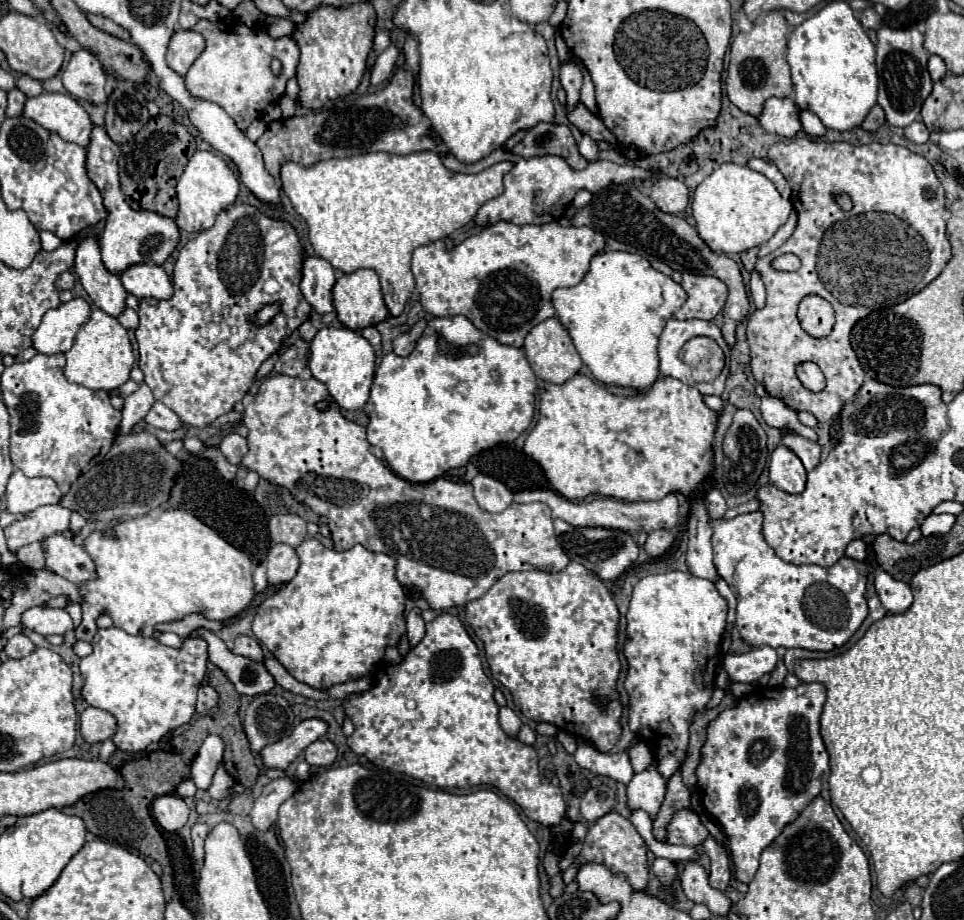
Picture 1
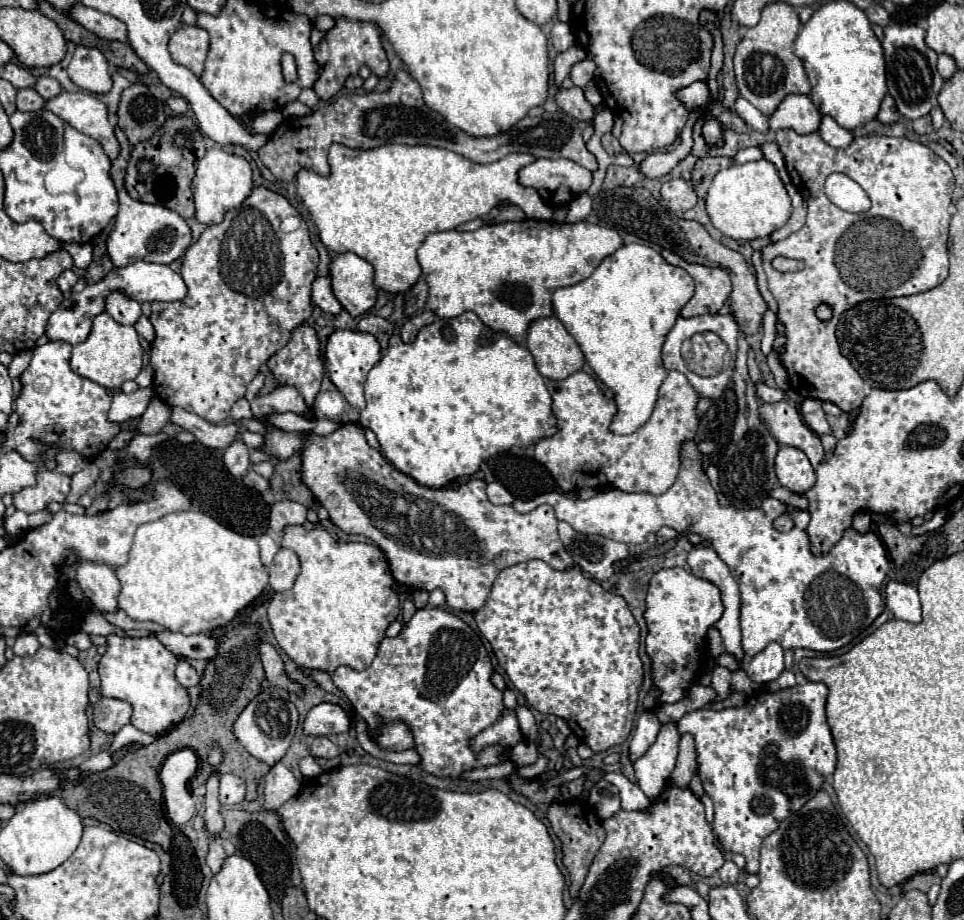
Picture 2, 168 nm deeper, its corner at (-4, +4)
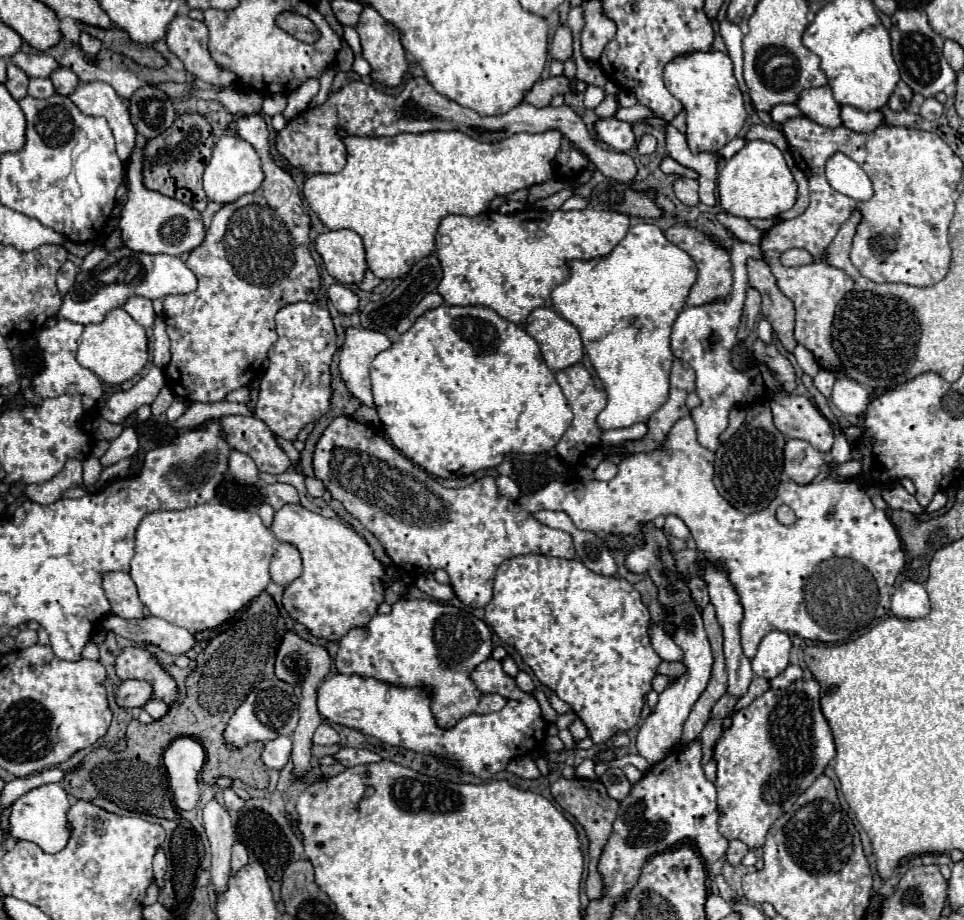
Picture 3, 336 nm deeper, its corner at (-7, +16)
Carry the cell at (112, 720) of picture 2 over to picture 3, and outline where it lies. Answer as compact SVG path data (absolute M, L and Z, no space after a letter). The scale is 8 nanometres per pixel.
M126 680L116 692L116 700L122 708L144 706L152 696L152 684L146 680Z

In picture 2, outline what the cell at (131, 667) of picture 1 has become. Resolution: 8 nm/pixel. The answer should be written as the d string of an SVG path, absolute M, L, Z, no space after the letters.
M109 634L105 654L99 660L101 694L105 698L119 698L133 706L131 724L151 736L161 736L175 724L179 724L189 706L191 698L175 678L177 656L167 650L157 638L127 638Z

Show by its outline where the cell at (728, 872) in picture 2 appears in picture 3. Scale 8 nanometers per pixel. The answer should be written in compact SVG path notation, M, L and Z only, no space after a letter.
M732 840L728 846L728 852L726 852L726 858L730 864L740 864L740 860L746 856L748 850L750 848L742 840Z

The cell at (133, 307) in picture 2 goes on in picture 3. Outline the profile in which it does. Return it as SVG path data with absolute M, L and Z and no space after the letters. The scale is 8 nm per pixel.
M134 296L130 298L124 306L122 306L138 324L142 324L144 328L150 328L154 324L154 310L152 310L152 302L150 300L144 300L140 296Z

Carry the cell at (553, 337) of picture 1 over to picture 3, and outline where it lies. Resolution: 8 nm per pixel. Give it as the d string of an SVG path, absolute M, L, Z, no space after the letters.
M552 308L532 310L526 322L526 332L538 342L552 372L574 366L584 354L578 330Z

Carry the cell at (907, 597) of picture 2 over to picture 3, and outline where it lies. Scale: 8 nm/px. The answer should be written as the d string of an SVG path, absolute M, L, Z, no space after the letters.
M902 582L892 594L892 614L906 620L924 618L930 612L930 600L922 584Z

